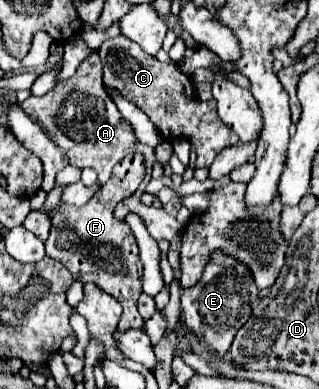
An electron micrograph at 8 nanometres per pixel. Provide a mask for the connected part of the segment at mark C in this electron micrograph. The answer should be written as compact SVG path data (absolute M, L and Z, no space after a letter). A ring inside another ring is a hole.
M125 35L103 41L99 47L99 57L103 61L105 87L115 87L125 99L133 101L141 111L145 111L165 141L187 139L197 153L197 167L211 167L213 159L225 147L231 147L239 141L237 135L225 123L221 123L215 99L197 99L191 77L185 75L179 65L157 61L137 43L125 39Z

